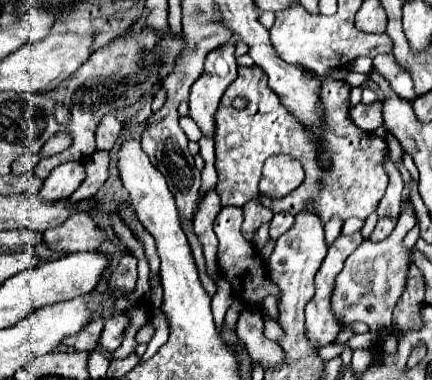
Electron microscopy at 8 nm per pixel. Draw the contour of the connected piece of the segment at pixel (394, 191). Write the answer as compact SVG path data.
M388 154L384 156L384 170L388 170L388 178L390 178L390 184L388 184L388 190L384 194L384 198L380 200L380 206L378 206L378 214L390 213L393 216L397 216L401 209L400 192L404 188L404 182L402 182L402 176L400 172L396 170L392 158L388 158Z

